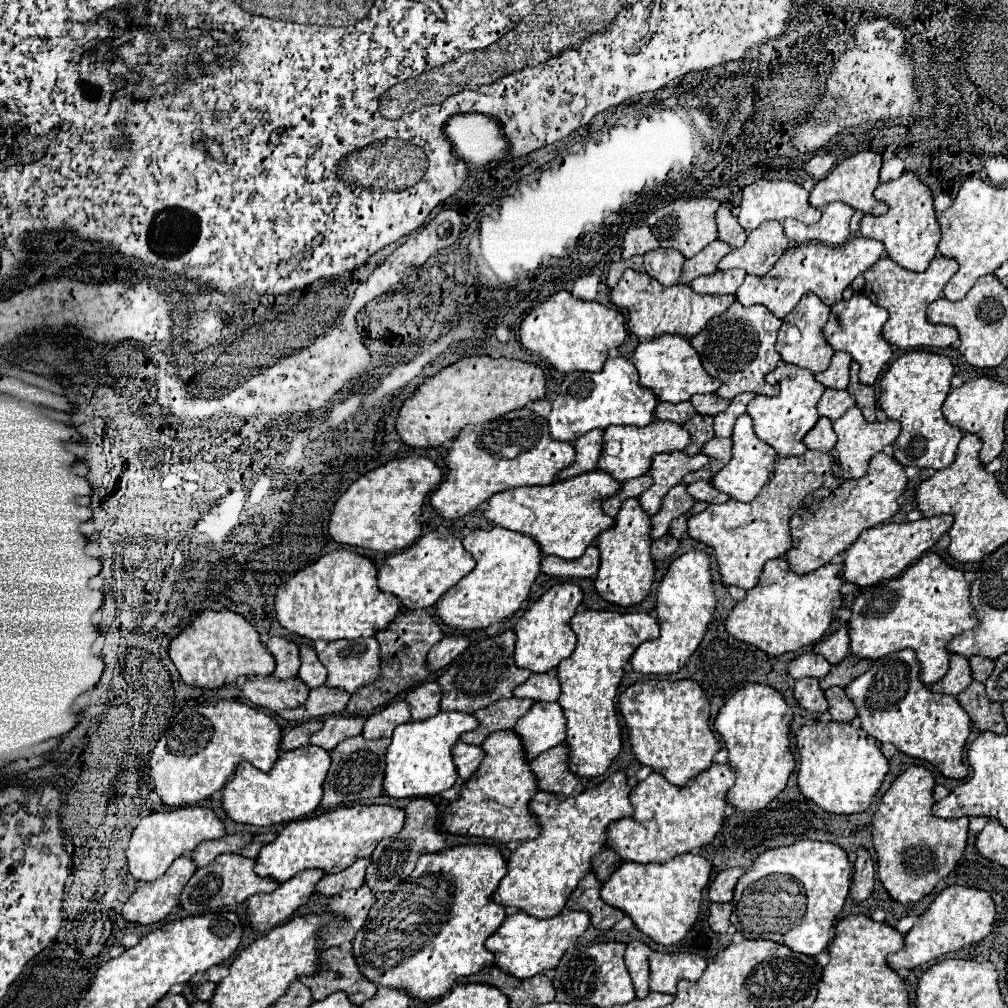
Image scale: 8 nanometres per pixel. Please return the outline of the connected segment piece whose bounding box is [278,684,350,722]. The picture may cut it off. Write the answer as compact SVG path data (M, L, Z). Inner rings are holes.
M324 684L324 686L310 690L306 704L302 704L294 710L280 710L278 716L282 716L284 720L306 722L306 720L320 718L320 716L342 714L346 710L348 702L350 702L350 692L342 692L340 688L330 688Z

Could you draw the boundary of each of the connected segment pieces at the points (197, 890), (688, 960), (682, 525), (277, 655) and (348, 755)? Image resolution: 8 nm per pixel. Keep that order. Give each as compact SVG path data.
M220 854L212 864L198 868L194 876L188 880L180 894L180 904L188 914L208 914L220 906L232 906L244 902L248 896L258 892L274 892L280 886L274 878L262 878L254 872L256 860L240 854Z
M654 952L650 956L650 990L674 994L678 980L698 980L708 962L700 954L690 952Z
M690 512L688 514L682 514L680 518L676 518L670 526L670 534L676 536L676 538L682 538L686 536L686 524L688 524L688 518L690 518Z
M272 636L266 644L266 648L270 650L270 654L276 660L276 670L274 676L276 678L294 678L298 676L298 668L300 668L300 656L298 656L298 644L280 638L280 636Z
M356 736L356 738L342 740L334 750L330 750L332 766L328 770L324 798L320 804L326 810L332 810L338 806L348 806L348 804L356 804L356 802L364 802L364 800L380 796L382 794L382 772L386 768L384 758L386 758L388 744L390 744L390 738L366 740L364 736Z

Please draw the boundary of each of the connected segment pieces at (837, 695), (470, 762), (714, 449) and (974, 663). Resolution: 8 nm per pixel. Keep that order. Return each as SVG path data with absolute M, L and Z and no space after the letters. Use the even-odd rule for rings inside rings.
M832 686L826 690L826 698L830 702L830 714L836 722L854 722L858 718L858 708L854 708L854 702L846 696L842 686Z
M466 742L454 744L452 754L454 754L454 762L456 762L456 768L458 768L458 774L462 780L468 780L468 776L478 770L482 756L486 756L480 746L470 746Z
M712 438L704 450L704 454L708 454L712 458L712 462L692 474L688 474L682 482L690 484L694 480L702 480L702 478L712 478L716 476L716 472L720 472L720 468L724 468L730 462L730 452L732 452L732 440L730 438Z
M972 656L970 666L972 666L974 680L978 682L986 682L990 672L994 672L994 660L982 660L982 656Z

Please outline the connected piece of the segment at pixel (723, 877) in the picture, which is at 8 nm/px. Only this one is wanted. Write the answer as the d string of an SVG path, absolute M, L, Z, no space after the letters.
M728 868L720 872L710 886L710 900L712 902L732 902L734 888L744 872L746 872L744 868Z

